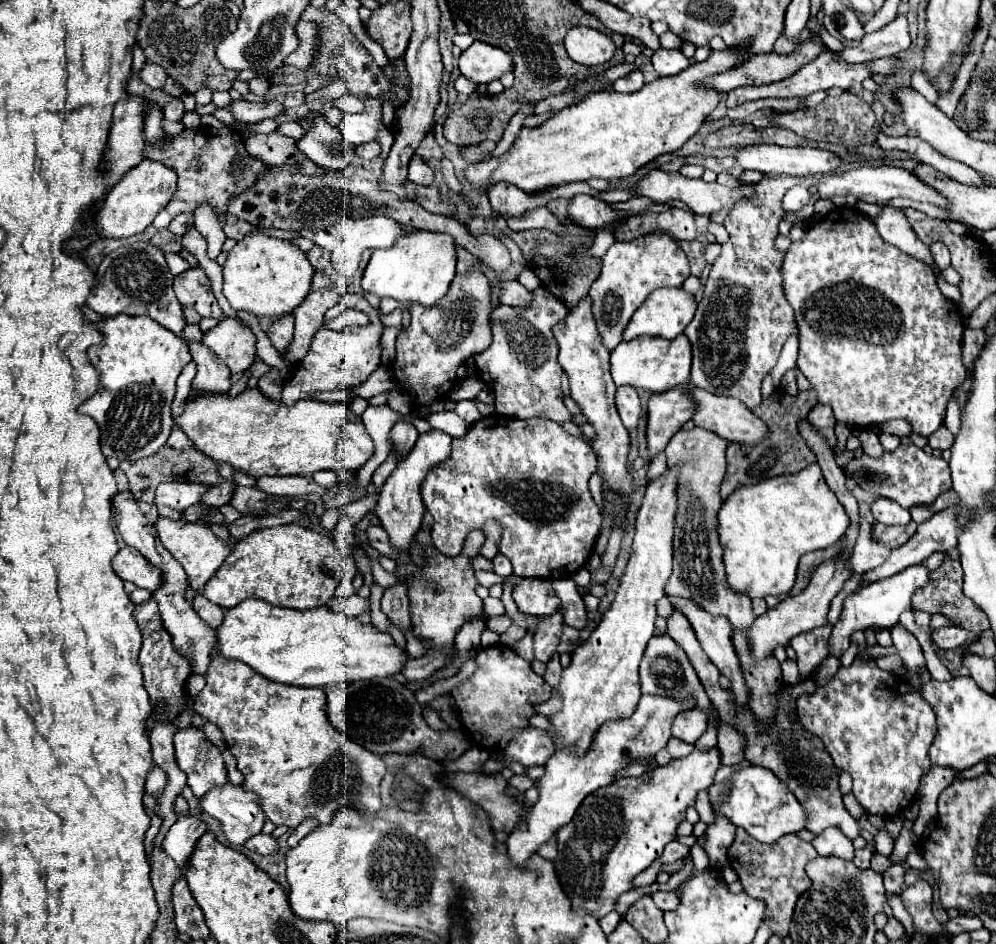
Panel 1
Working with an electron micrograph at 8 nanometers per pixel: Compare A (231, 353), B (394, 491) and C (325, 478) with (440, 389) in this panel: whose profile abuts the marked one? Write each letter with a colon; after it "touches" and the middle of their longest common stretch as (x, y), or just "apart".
A: apart
B: apart
C: apart

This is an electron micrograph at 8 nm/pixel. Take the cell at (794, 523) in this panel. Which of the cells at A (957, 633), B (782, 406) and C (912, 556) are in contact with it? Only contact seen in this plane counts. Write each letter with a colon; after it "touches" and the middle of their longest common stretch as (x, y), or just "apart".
A: apart
B: touches (768, 478)
C: apart

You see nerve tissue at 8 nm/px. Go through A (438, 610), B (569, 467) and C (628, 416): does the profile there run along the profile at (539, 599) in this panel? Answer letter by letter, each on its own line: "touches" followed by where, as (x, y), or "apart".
A: apart
B: touches (538, 577)
C: apart

